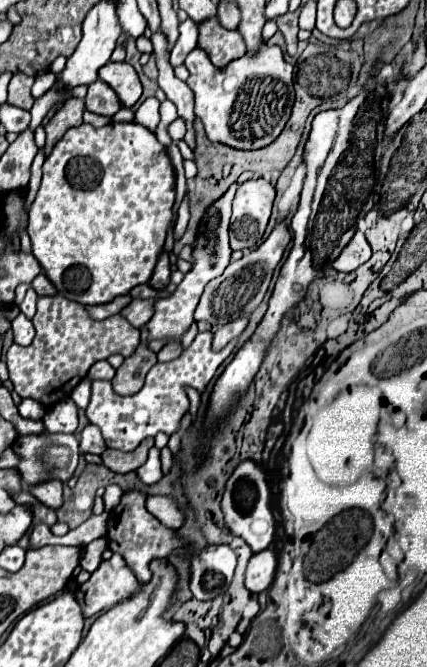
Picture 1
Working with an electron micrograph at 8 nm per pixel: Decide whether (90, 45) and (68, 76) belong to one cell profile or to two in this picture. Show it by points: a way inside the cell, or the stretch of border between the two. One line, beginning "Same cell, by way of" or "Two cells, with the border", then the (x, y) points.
Same cell, by way of (82, 61)

